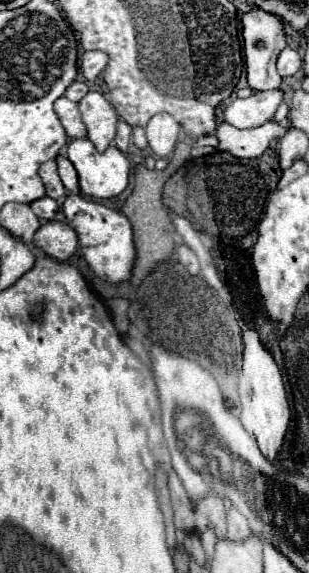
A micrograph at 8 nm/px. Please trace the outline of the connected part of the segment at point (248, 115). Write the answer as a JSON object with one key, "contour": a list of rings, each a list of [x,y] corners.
{"contour":[[[281,89],[257,91],[247,99],[235,99],[225,109],[225,121],[239,127],[239,129],[263,125],[269,119],[273,119],[273,113],[281,105],[281,101],[283,101]]]}

